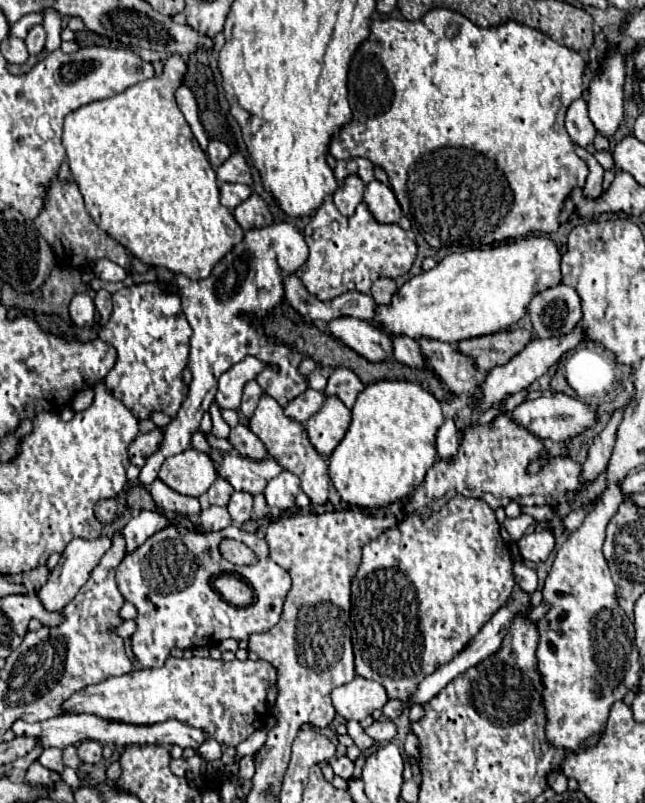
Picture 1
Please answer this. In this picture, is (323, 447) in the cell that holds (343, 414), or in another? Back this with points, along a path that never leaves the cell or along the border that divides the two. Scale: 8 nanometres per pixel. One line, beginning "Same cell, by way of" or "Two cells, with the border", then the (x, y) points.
Same cell, by way of (323, 445)

